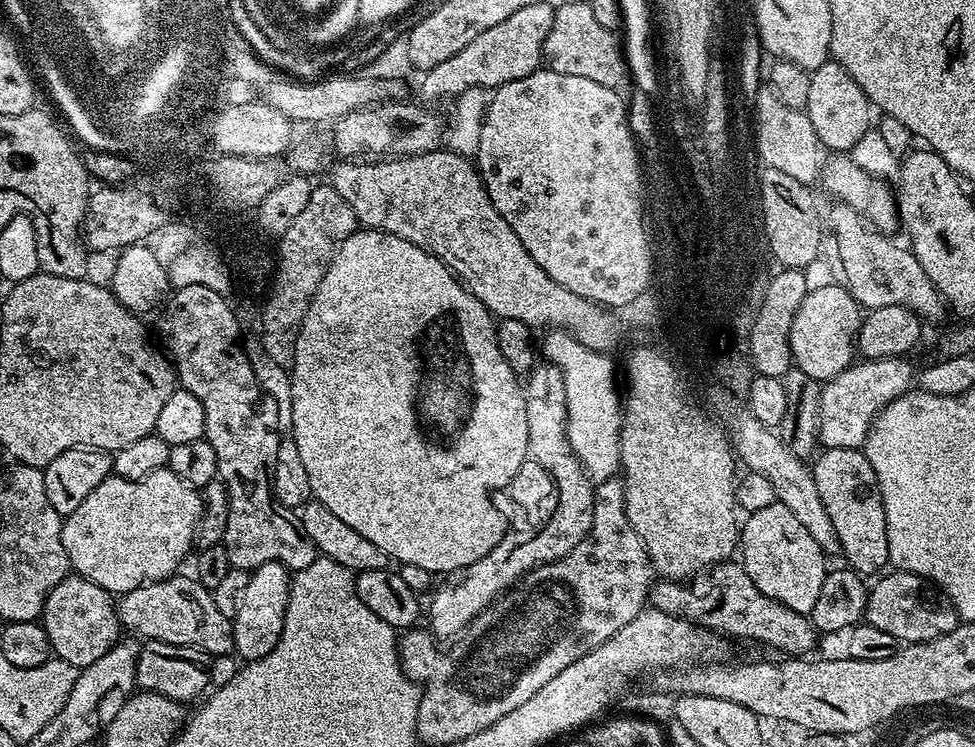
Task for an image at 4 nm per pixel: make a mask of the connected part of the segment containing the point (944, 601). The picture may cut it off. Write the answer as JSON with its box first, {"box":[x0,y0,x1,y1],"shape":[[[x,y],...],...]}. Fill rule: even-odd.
{"box":[863,570,958,646],"shape":[[[892,570],[881,575],[876,582],[876,585],[871,585],[863,613],[863,619],[870,626],[878,626],[878,630],[894,634],[897,642],[904,643],[905,640],[913,646],[925,644],[955,630],[958,623],[956,607],[939,588],[929,587],[921,577],[912,572]]]}

